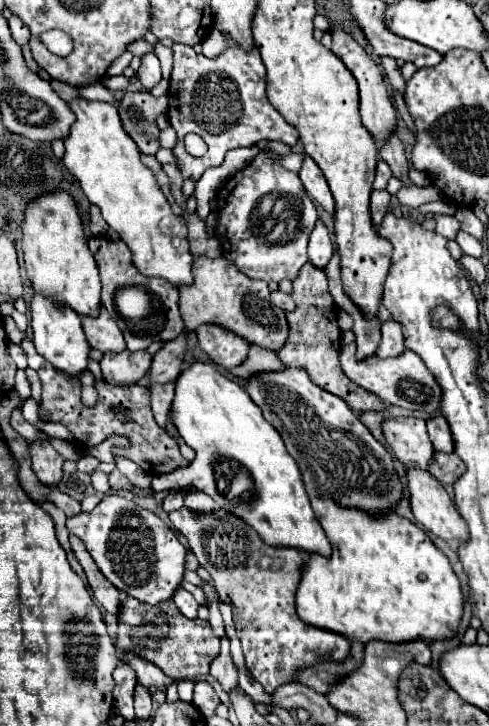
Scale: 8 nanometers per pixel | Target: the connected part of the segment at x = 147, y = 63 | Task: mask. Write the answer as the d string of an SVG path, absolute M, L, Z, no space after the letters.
M146 53L142 55L142 65L138 69L138 79L142 81L142 85L146 89L152 89L160 79L162 79L162 73L160 73L160 61L154 53Z

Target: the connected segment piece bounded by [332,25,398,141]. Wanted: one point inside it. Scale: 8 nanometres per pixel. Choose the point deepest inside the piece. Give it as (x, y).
(378, 114)

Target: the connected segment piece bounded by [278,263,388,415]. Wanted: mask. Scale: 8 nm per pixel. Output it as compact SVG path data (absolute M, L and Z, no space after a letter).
M306 263L300 269L298 277L294 279L292 297L296 301L296 311L286 313L288 323L290 323L290 335L288 335L288 343L278 351L278 357L282 359L282 363L288 367L300 367L300 369L308 371L312 383L316 383L324 391L334 393L336 397L344 399L348 403L348 407L358 415L366 413L366 411L384 411L388 405L380 397L376 397L370 391L352 383L340 367L340 359L338 359L340 327L336 323L336 307L334 307L334 299L328 293L328 283L326 283L324 271Z

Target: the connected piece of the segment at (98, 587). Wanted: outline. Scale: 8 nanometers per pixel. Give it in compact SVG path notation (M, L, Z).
M70 537L70 545L72 545L72 551L78 559L78 563L82 565L84 573L86 573L86 579L88 579L88 585L94 593L94 599L114 617L118 617L118 611L120 611L120 603L126 599L126 595L122 591L116 591L116 587L112 587L112 583L108 583L108 579L104 579L104 575L100 575L96 563L92 561L92 557L88 555L88 551L84 549L84 545L80 543L80 539L76 537Z

